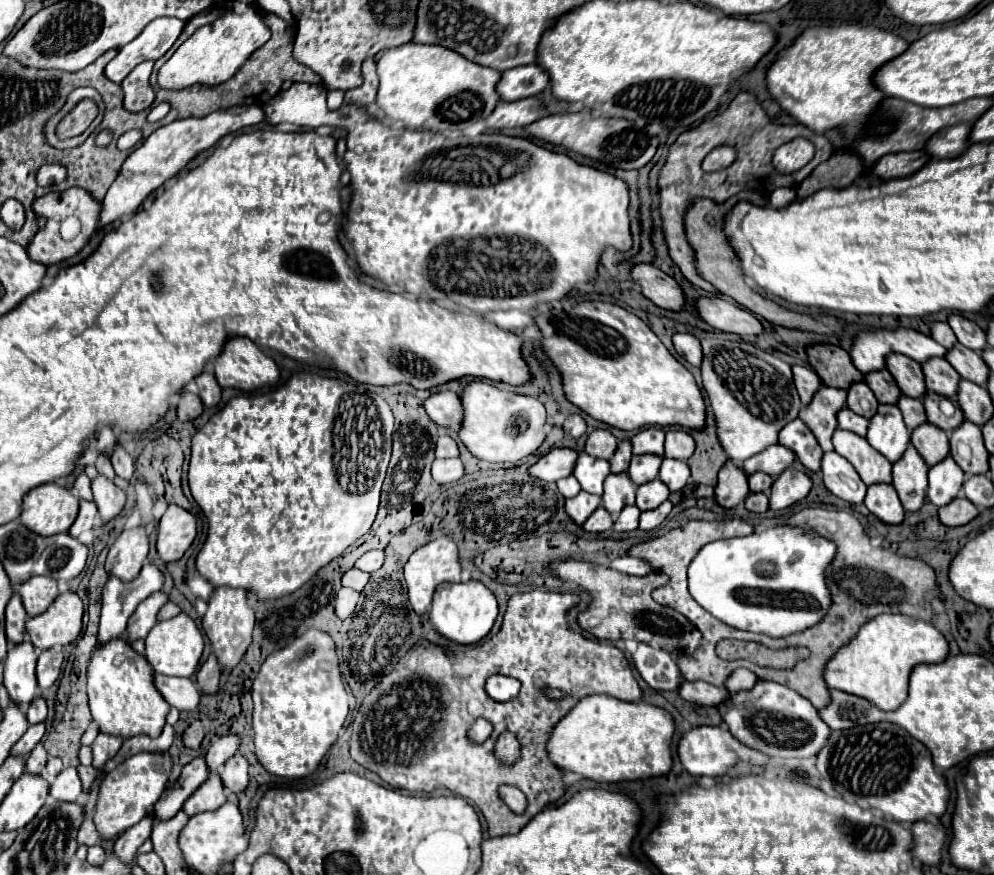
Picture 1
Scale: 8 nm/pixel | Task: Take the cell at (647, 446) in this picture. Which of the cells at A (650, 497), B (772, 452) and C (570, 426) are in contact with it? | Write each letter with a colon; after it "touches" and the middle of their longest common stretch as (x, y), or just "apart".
A: apart
B: apart
C: apart

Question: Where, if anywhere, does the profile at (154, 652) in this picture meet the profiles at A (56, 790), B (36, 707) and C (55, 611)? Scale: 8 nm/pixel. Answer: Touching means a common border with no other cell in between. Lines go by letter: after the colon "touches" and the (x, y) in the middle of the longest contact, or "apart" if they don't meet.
A: apart
B: apart
C: apart

